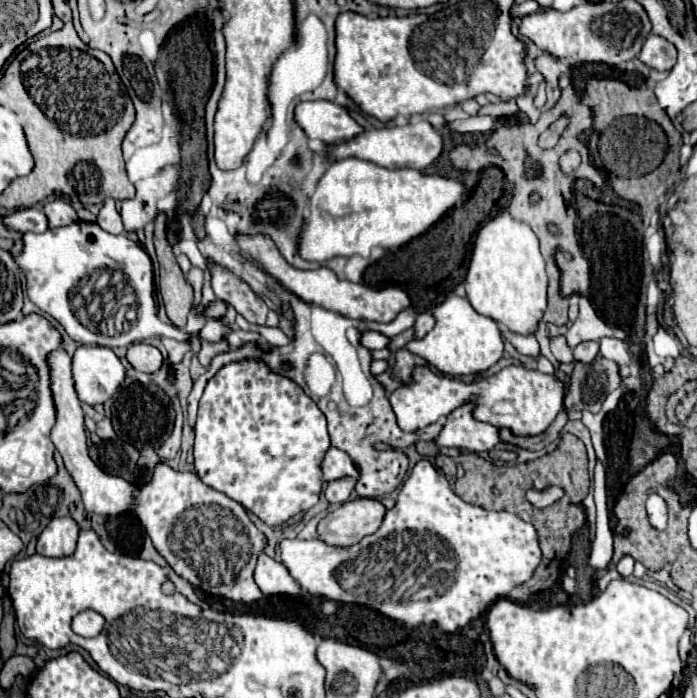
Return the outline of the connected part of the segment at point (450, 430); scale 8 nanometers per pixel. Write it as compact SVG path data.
M467 402L447 416L447 422L437 438L439 446L461 448L469 452L493 450L499 444L499 428L473 418L473 404Z

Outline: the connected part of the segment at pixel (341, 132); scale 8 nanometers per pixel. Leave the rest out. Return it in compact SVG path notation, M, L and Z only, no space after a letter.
M329 100L301 102L295 108L295 120L305 130L309 140L319 140L325 146L335 146L363 132L343 106Z

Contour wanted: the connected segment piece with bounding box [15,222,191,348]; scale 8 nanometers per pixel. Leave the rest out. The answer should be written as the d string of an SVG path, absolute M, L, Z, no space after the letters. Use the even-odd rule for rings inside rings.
M73 222L43 234L27 232L23 234L23 250L15 262L29 282L29 300L43 312L51 314L77 344L115 348L143 342L153 336L175 340L191 338L183 330L159 320L157 306L153 306L151 260L147 252L125 234L113 236L93 222ZM91 274L93 290L73 290Z

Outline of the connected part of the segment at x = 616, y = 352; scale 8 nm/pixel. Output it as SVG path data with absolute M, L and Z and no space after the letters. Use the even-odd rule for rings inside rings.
M601 338L599 340L599 352L601 356L617 362L623 370L627 370L629 374L629 362L631 362L631 354L627 350L627 344L617 340L617 338Z

